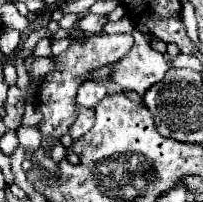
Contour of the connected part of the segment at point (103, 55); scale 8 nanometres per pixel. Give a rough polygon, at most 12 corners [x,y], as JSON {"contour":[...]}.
{"contour":[[130,33],[70,45],[40,83],[42,135],[56,139],[76,119],[86,75],[120,61]]}

